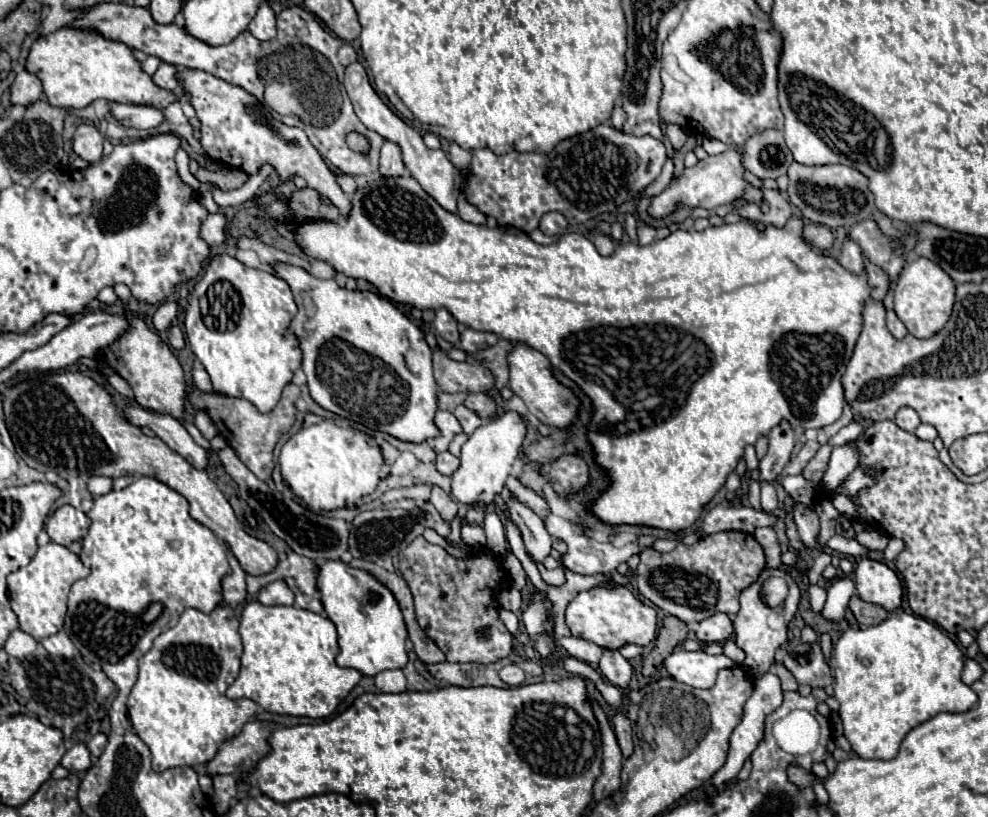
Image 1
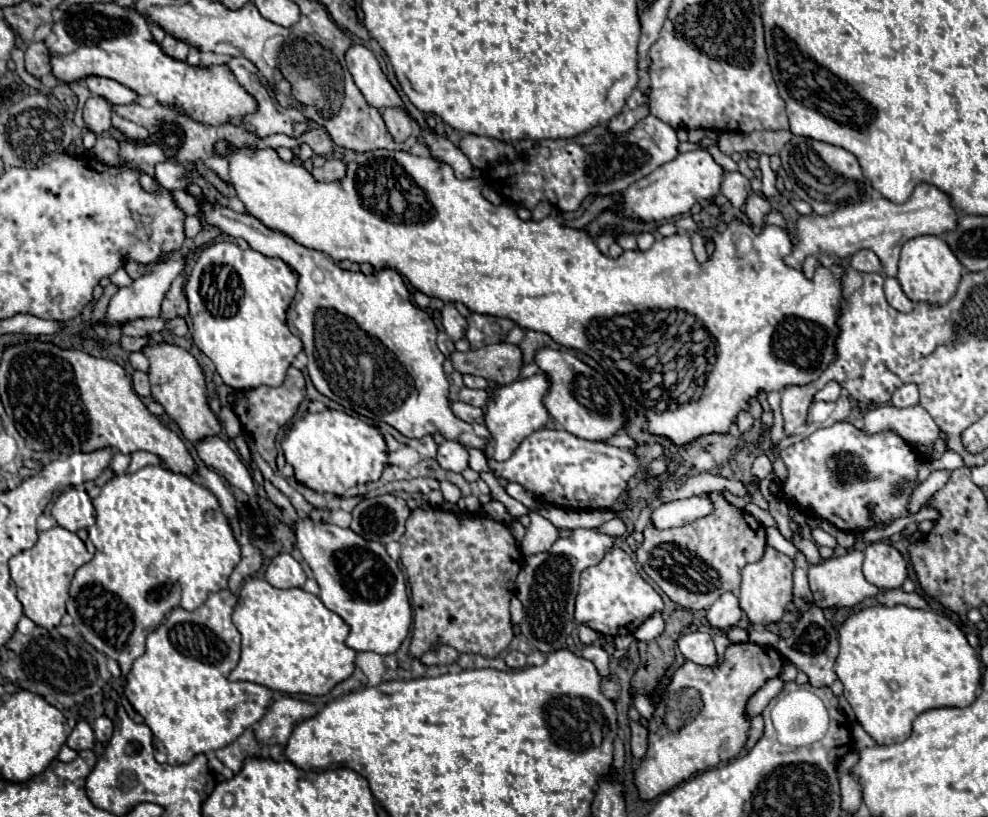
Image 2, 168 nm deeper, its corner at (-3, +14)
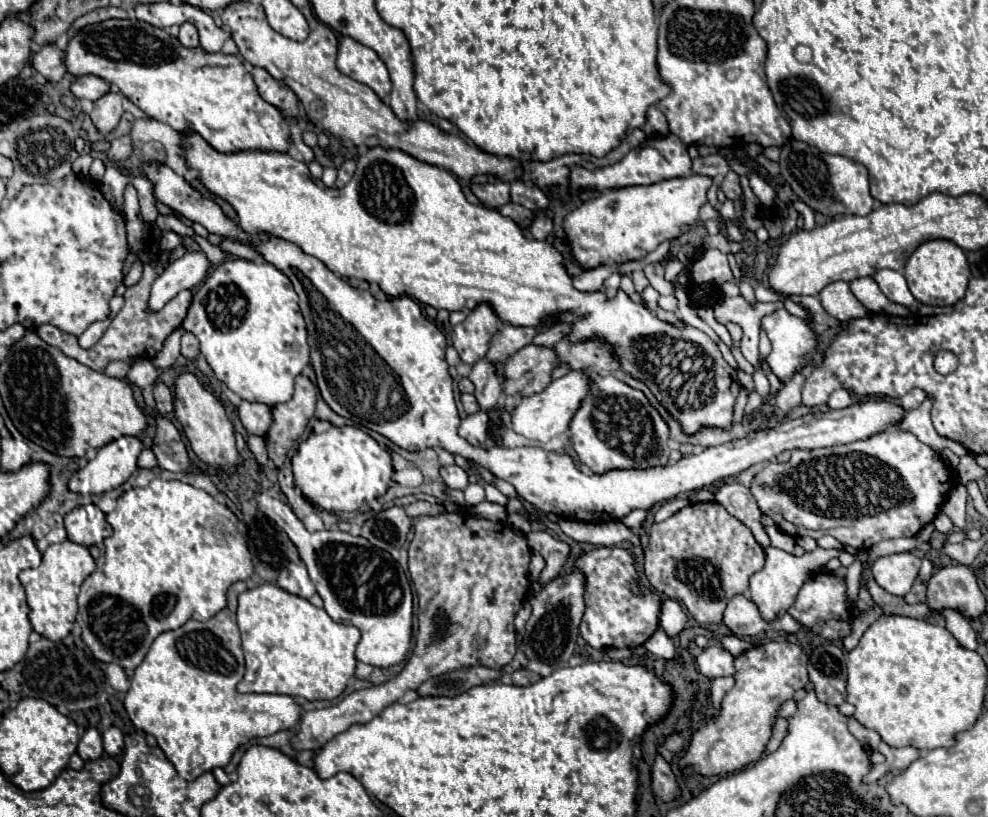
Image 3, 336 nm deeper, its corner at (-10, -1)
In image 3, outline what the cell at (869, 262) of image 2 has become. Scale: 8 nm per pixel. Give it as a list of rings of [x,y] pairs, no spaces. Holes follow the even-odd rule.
[[[877,270],[873,274],[873,280],[877,282],[877,286],[881,288],[881,292],[891,302],[905,304],[913,312],[917,312],[917,300],[911,296],[911,292],[907,288],[907,282],[905,282],[905,278],[903,278],[901,272],[895,272],[895,270]]]

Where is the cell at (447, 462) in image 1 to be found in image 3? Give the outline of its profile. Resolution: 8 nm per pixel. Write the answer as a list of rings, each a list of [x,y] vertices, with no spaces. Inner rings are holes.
[[[457,464],[441,468],[441,478],[445,480],[445,484],[447,484],[449,488],[455,488],[455,490],[465,490],[465,486],[469,484],[467,472],[465,472],[463,468],[459,468]]]

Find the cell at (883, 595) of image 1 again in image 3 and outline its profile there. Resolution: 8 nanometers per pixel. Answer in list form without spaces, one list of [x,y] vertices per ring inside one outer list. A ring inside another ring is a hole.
[[[901,552],[901,554],[891,554],[891,556],[883,556],[873,564],[873,576],[875,582],[887,590],[893,596],[905,596],[919,572],[921,560],[909,552]]]

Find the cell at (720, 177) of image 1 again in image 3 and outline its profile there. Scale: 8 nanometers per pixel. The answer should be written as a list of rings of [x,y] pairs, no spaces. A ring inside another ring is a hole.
[[[691,174],[689,178],[661,180],[659,184],[651,186],[601,192],[593,200],[573,210],[563,222],[575,260],[583,266],[595,268],[645,258],[645,254],[653,252],[661,242],[673,240],[697,226],[699,208],[707,204],[707,190],[711,184],[713,180],[709,176]]]

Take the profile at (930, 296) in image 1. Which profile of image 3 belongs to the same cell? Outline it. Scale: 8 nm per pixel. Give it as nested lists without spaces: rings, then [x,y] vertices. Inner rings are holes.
[[[931,240],[911,254],[903,268],[903,276],[917,302],[927,306],[953,306],[965,296],[971,272],[965,252],[957,244],[951,244],[949,240]]]

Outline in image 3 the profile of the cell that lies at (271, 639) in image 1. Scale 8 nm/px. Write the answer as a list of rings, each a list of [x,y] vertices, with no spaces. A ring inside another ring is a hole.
[[[263,584],[247,590],[239,596],[237,624],[241,630],[243,652],[247,662],[247,672],[237,684],[239,692],[261,692],[261,694],[287,694],[301,696],[307,700],[335,700],[347,686],[355,672],[355,648],[361,634],[355,626],[339,624],[329,618],[323,608],[315,608],[309,600],[293,596],[281,590],[277,584]]]

